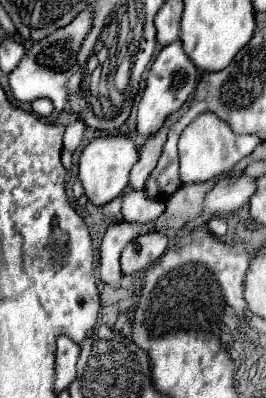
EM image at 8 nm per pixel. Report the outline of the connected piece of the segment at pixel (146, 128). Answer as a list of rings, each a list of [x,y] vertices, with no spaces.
[[[173,42],[165,46],[155,58],[145,80],[145,90],[141,94],[139,108],[137,108],[137,132],[143,136],[153,136],[165,124],[165,120],[187,102],[195,86],[197,86],[197,68],[185,56],[181,42]]]

